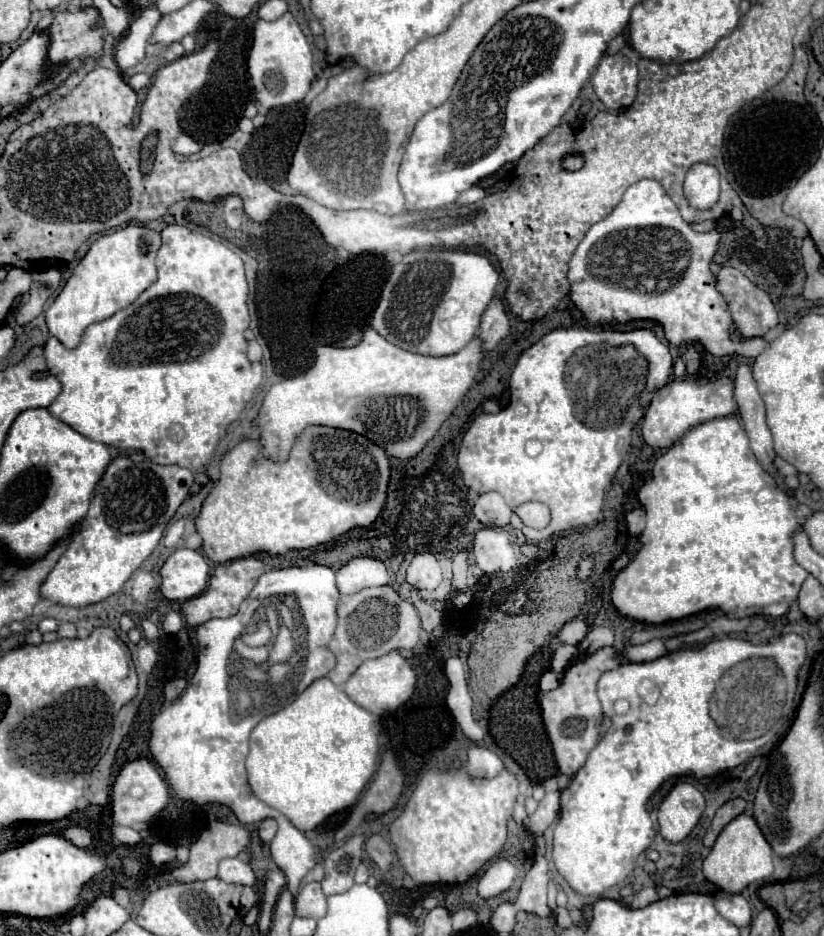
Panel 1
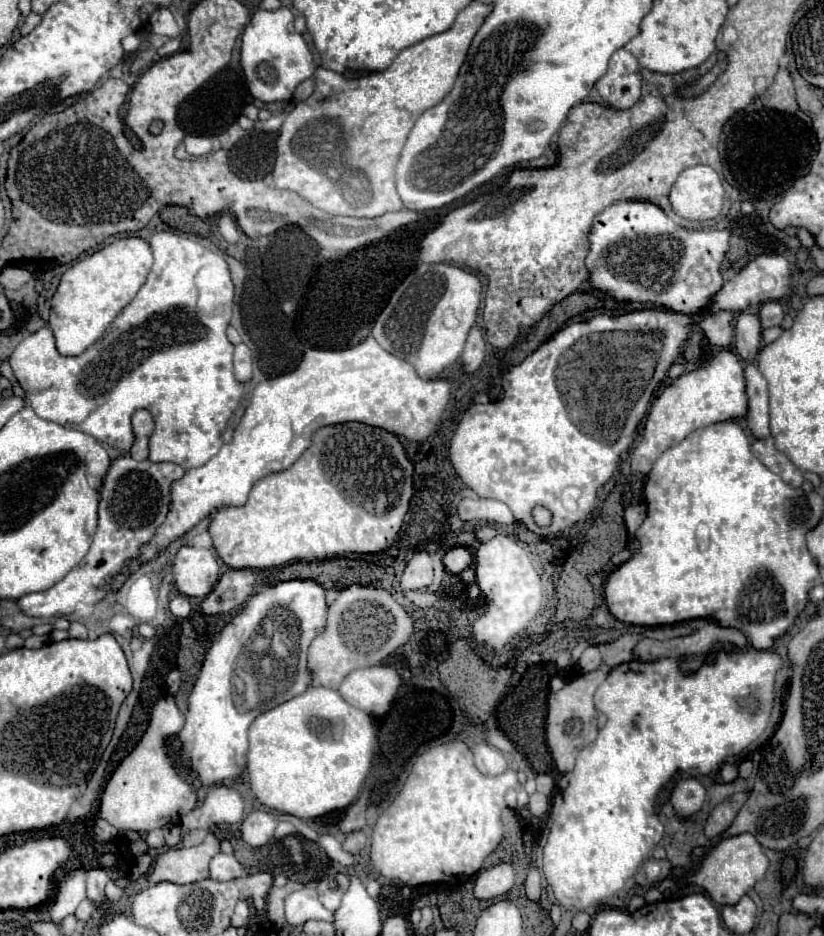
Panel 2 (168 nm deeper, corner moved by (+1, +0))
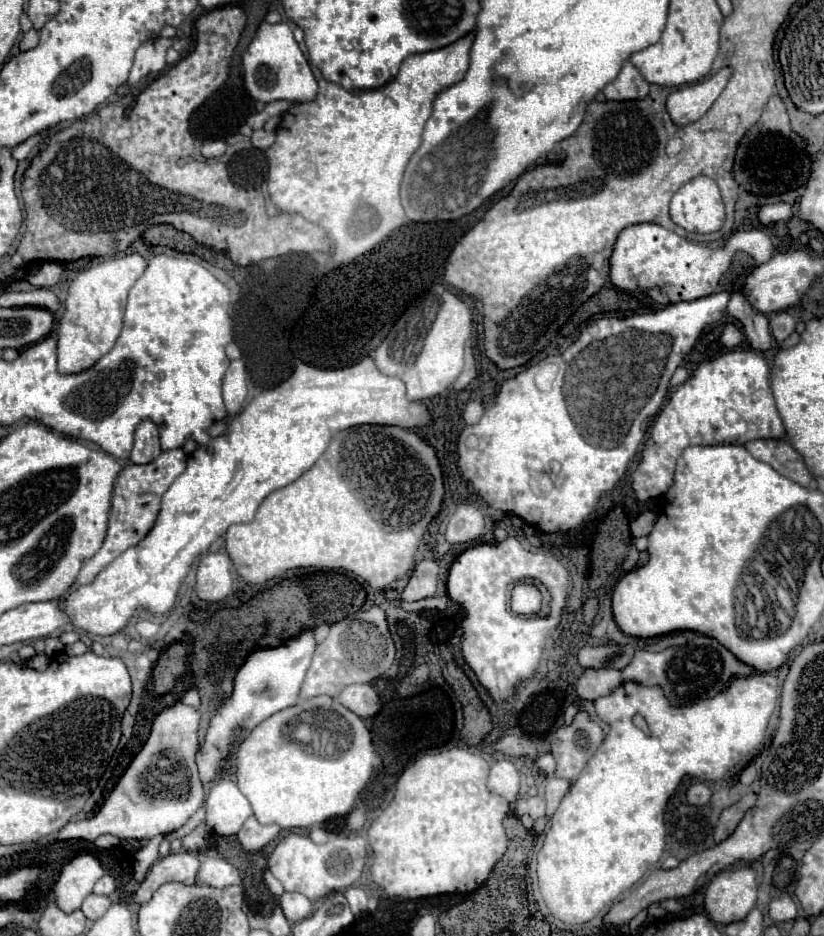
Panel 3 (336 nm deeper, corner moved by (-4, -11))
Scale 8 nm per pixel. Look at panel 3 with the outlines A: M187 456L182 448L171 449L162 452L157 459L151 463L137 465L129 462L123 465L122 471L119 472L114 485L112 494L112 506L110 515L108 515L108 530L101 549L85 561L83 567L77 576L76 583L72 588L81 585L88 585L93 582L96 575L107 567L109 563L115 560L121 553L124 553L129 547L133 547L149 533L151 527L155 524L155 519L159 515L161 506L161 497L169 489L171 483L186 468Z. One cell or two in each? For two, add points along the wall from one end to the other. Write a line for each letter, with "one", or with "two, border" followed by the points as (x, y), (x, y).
A: one

